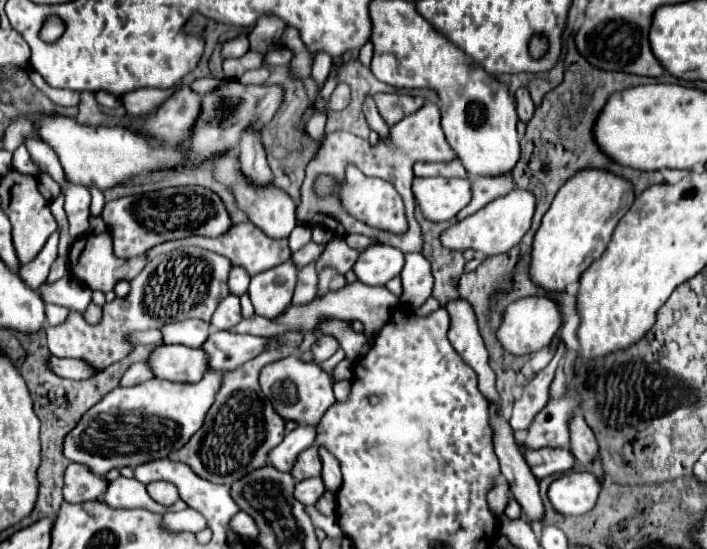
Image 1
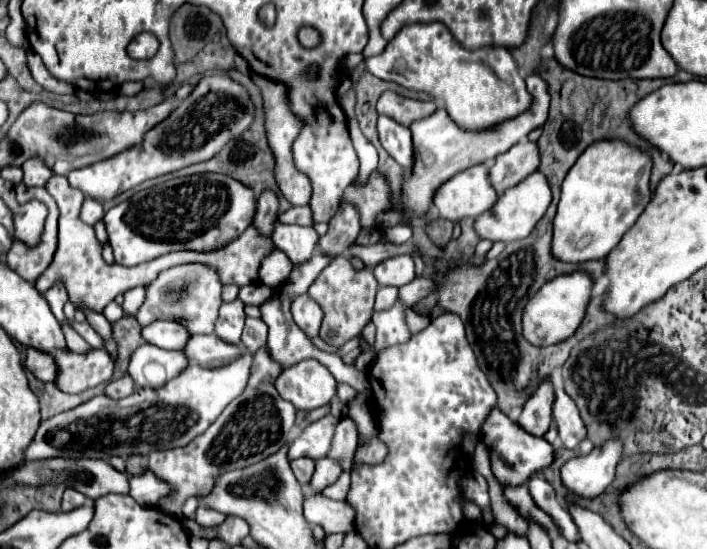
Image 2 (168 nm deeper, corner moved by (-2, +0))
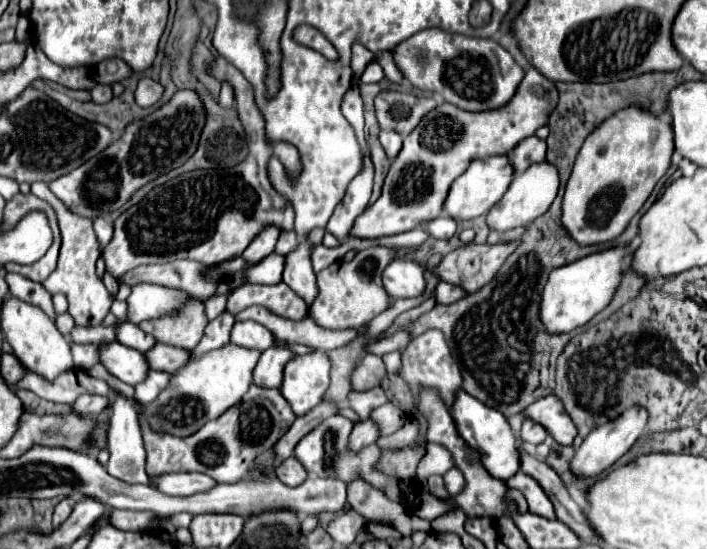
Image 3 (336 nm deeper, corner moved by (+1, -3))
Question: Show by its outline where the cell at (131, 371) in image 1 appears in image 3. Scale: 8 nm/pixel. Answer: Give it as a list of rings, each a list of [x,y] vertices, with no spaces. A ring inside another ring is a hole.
[[[83,394],[81,398],[77,398],[77,400],[73,402],[73,412],[75,412],[77,416],[95,416],[95,414],[99,414],[107,404],[109,404],[109,398],[105,398],[105,396]]]

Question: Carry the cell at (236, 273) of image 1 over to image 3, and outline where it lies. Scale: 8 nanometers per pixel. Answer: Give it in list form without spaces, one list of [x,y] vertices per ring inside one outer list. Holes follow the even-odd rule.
[[[213,296],[205,302],[205,314],[209,320],[215,320],[221,312],[225,312],[225,302],[227,302],[227,296]]]

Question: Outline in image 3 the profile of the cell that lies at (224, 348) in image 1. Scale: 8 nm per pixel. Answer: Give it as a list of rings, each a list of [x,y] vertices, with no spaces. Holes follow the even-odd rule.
[[[155,344],[151,352],[143,352],[143,354],[147,356],[145,360],[151,370],[163,370],[171,374],[189,362],[189,350],[181,350],[165,344]]]

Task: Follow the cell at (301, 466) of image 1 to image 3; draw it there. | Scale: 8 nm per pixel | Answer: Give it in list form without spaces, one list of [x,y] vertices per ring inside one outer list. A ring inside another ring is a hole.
[[[289,456],[289,460],[283,460],[277,468],[275,468],[277,472],[277,478],[283,482],[283,484],[287,484],[287,486],[299,486],[305,478],[307,478],[307,472],[305,472],[305,468],[299,464],[299,460],[297,458],[293,458],[293,456]]]

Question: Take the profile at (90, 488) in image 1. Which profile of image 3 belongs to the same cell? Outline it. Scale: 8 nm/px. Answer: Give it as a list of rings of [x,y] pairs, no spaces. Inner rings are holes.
[[[63,498],[63,500],[55,506],[55,514],[53,514],[53,526],[55,526],[55,528],[69,518],[73,506],[75,506],[75,500],[73,500],[73,498]]]

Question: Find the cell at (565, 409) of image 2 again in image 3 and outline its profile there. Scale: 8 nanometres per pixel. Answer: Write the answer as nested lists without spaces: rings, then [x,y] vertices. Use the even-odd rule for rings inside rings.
[[[545,396],[529,404],[529,408],[525,408],[523,412],[523,418],[533,418],[555,438],[555,442],[563,446],[573,444],[573,438],[577,436],[577,428],[565,414],[561,400],[557,400],[555,396]]]

